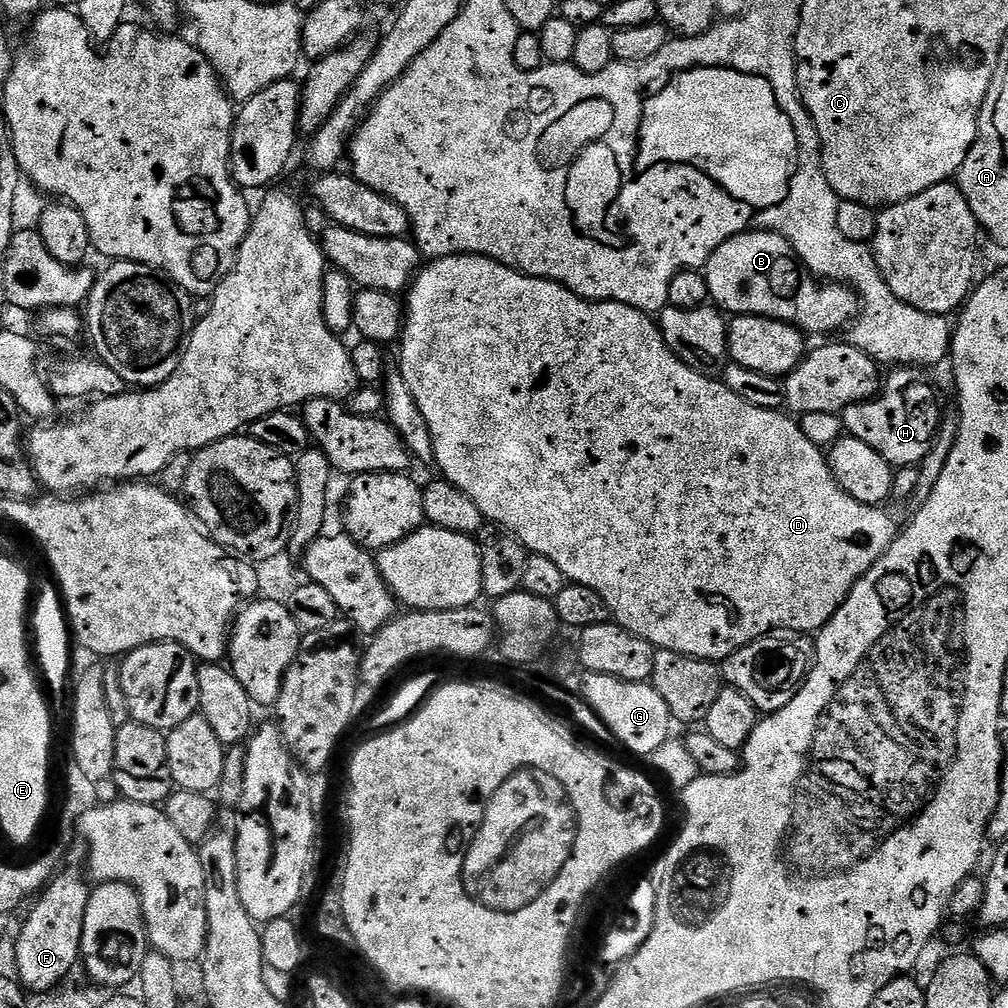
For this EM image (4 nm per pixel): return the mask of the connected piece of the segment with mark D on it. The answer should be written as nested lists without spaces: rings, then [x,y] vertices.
[[[438,256],[429,259],[421,267],[406,289],[404,331],[398,341],[399,348],[398,363],[402,370],[402,378],[406,378],[410,390],[414,393],[414,402],[418,402],[419,408],[422,409],[422,415],[426,418],[426,426],[430,426],[430,434],[434,438],[434,454],[436,455],[434,464],[435,467],[438,466],[444,471],[441,472],[443,479],[458,486],[458,490],[462,490],[462,494],[470,494],[470,498],[474,498],[474,506],[478,506],[478,510],[482,510],[485,521],[503,528],[506,532],[511,532],[513,536],[524,543],[524,547],[531,555],[550,558],[550,562],[554,562],[554,566],[558,566],[558,570],[562,570],[562,574],[569,582],[590,586],[590,590],[602,594],[606,606],[610,606],[612,611],[612,620],[627,632],[633,632],[638,638],[646,638],[646,642],[650,642],[657,650],[686,654],[699,660],[723,662],[729,656],[733,656],[739,648],[745,648],[750,642],[757,640],[759,636],[779,632],[784,634],[819,633],[820,629],[830,622],[833,614],[844,605],[844,600],[852,593],[853,586],[878,563],[886,549],[892,545],[893,540],[902,531],[902,520],[900,524],[896,513],[888,513],[887,507],[884,506],[858,502],[854,498],[850,498],[850,494],[846,494],[846,490],[842,490],[842,486],[838,486],[828,465],[827,455],[818,446],[814,446],[814,442],[810,442],[810,438],[806,438],[806,434],[802,434],[799,423],[791,415],[774,408],[750,406],[750,402],[738,398],[738,394],[734,394],[734,390],[730,390],[724,385],[723,379],[704,376],[698,370],[686,366],[686,362],[679,360],[670,350],[670,346],[666,346],[664,335],[660,333],[659,323],[649,313],[639,312],[638,309],[626,306],[622,302],[584,300],[558,280],[526,276],[517,268],[511,268],[485,256]]]

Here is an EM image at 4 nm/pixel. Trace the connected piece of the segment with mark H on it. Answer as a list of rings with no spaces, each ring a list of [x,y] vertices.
[[[900,366],[889,371],[879,393],[871,400],[852,404],[842,413],[845,433],[878,450],[893,469],[920,466],[927,461],[932,443],[940,431],[942,403],[934,389],[928,385],[927,371]]]

